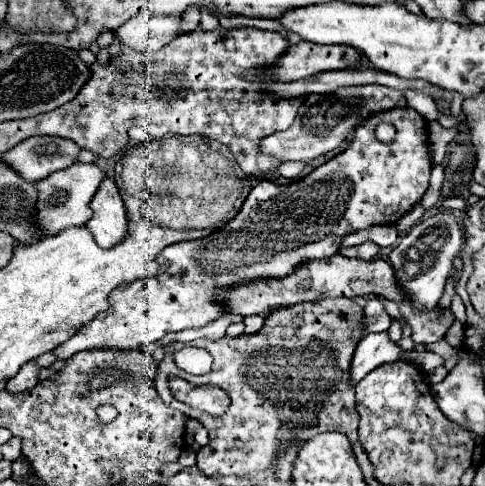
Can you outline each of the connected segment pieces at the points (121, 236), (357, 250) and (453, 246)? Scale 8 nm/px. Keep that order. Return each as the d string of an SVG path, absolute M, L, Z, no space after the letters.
M113 178L101 182L101 188L93 198L91 208L93 208L93 218L89 220L87 228L91 230L95 242L101 248L113 248L121 240L125 240L129 232L127 208Z
M363 242L359 246L351 246L351 248L343 248L339 250L339 254L347 256L347 258L359 258L359 260L373 260L379 254L379 246L375 242Z
M439 210L425 216L417 222L407 236L393 248L389 254L389 262L397 272L399 284L411 294L409 298L417 304L419 310L433 308L445 290L445 280L453 270L453 260L461 252L465 244L465 228L449 210Z

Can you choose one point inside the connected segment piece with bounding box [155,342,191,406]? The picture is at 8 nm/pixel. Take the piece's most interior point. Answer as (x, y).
(167, 368)

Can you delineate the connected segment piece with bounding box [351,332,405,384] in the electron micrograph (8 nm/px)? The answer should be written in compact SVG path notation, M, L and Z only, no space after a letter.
M371 332L357 344L357 352L353 356L353 384L357 384L363 376L367 376L373 368L395 362L401 358L405 350L389 338L389 332Z

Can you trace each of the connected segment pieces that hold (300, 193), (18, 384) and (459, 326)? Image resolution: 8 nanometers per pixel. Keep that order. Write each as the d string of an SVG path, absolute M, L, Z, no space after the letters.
M413 110L413 134L399 132L395 142L387 146L375 140L371 118L361 120L361 124L355 128L355 136L347 146L347 150L327 160L305 178L291 184L261 180L251 188L237 216L229 220L223 228L211 232L201 240L183 240L167 246L157 256L161 264L169 264L165 274L159 274L155 278L141 278L141 280L117 286L109 296L109 308L105 312L99 312L89 324L81 326L73 338L57 346L53 352L57 354L57 358L69 358L79 350L89 350L89 348L129 350L129 348L141 348L143 344L153 344L171 332L201 328L209 320L217 320L229 314L225 310L223 296L225 292L231 292L235 286L255 282L255 280L289 276L309 260L323 260L333 256L339 248L339 242L351 232L399 222L399 218L403 218L417 202L421 202L421 196L429 188L431 168L433 168L433 162L431 162L431 150L429 150L427 120L421 118L415 110Z
M31 360L25 366L21 366L19 374L7 382L7 392L17 394L17 392L25 392L25 390L37 386L39 384L39 370L41 370L41 366L37 364L37 360Z
M455 319L453 326L447 331L445 339L451 346L459 348L462 346L465 336L465 326L459 320Z

